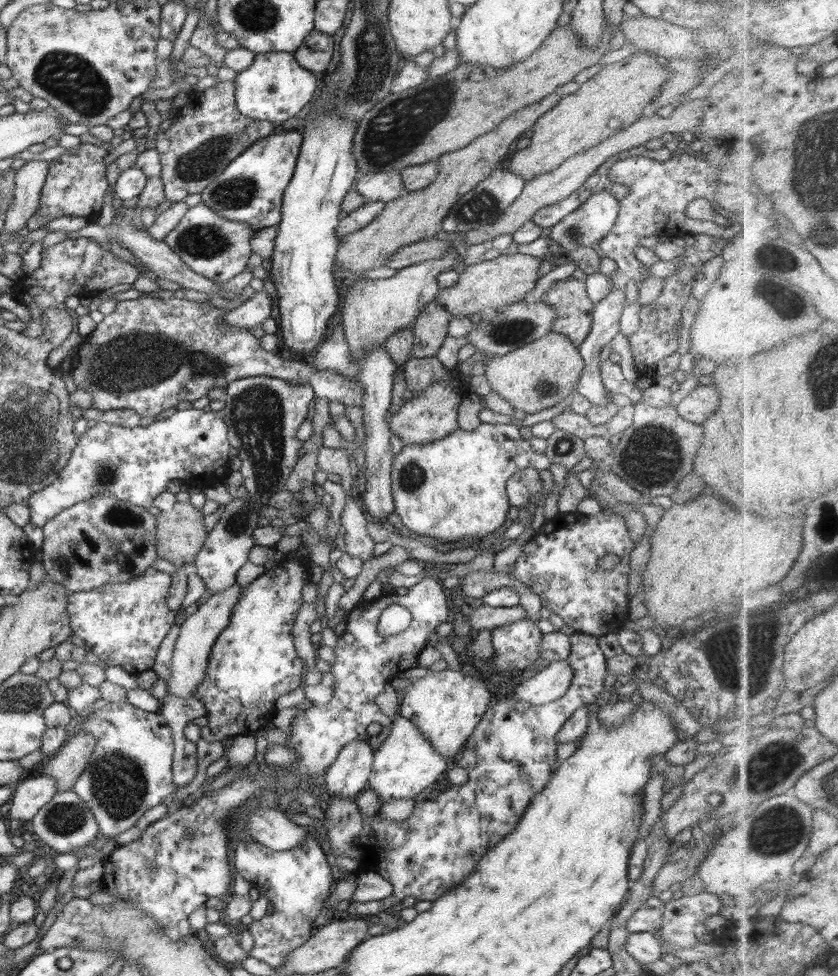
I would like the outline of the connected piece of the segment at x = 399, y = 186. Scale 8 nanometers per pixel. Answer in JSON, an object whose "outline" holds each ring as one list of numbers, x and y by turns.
{"outline":[[399,171,364,173,356,179,356,191,370,201,390,202,404,196,407,191]]}

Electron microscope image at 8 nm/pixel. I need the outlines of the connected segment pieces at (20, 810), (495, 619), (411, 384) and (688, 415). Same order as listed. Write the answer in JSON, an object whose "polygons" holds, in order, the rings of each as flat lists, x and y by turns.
{"polygons":[[[28,776,13,785,8,819,32,820,42,806,58,792,58,784,50,776]],[[482,604,470,612,469,624,474,632,483,630,494,630,500,626,517,622,518,620,527,620,528,612,522,606,512,606,512,608,493,608]],[[437,357,428,359,412,358,407,360,404,366,405,369,402,370,402,373,404,373,407,388,413,394,413,398,416,395,420,395,420,391,434,383,434,381,446,379,448,371,450,371,450,369,441,365]],[[699,384,677,405,677,412,688,422,701,425,718,409,720,396,713,385]]]}

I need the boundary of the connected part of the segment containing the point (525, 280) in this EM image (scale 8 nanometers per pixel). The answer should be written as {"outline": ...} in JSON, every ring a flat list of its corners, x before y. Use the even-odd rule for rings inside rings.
{"outline":[[516,253,469,265,459,274,454,286,436,289,434,301,448,309,452,317,470,318,482,315,485,310,500,309,508,303,522,301,536,286,543,259,545,258]]}

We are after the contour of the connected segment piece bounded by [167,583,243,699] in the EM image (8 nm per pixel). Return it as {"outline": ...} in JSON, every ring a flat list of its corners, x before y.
{"outline":[[238,584,229,587,225,592,212,595,204,604,196,607,196,612,188,612,185,622,179,626,180,633,173,648,171,658,172,671,168,677,167,694,180,699,194,697,198,684,208,672,208,658,212,647,230,621,233,607,236,605,243,588]]}

